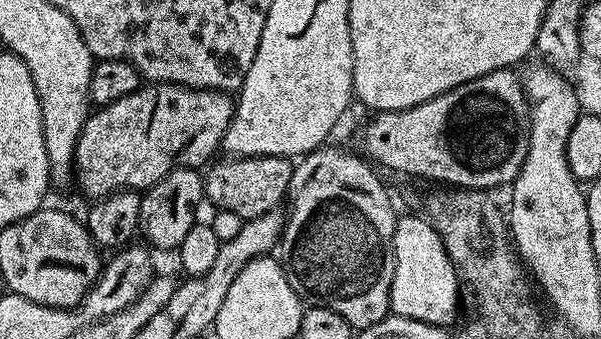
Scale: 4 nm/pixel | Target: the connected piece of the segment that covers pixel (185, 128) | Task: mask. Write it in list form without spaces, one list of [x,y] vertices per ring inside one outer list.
[[[153,83],[140,86],[138,91],[113,101],[107,107],[92,110],[79,134],[73,175],[79,179],[79,187],[88,195],[88,200],[107,198],[114,191],[137,191],[152,187],[176,167],[202,168],[202,163],[216,150],[220,150],[235,105],[230,94],[221,91],[198,91],[176,83]]]

